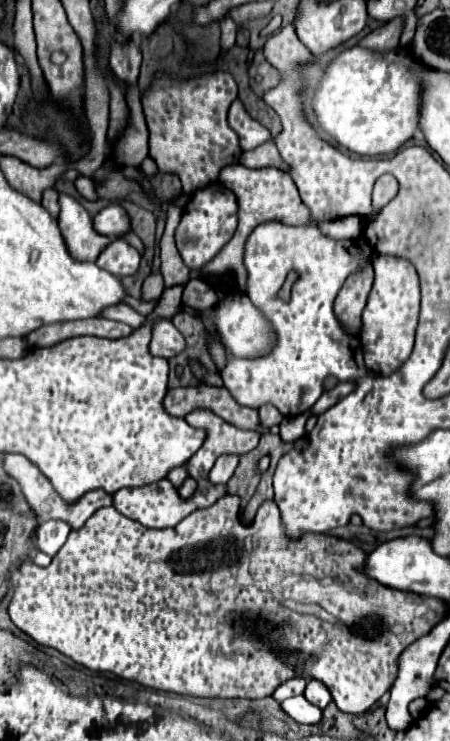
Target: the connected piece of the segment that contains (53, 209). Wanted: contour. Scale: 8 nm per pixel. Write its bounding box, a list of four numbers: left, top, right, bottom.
[42,189,60,217]

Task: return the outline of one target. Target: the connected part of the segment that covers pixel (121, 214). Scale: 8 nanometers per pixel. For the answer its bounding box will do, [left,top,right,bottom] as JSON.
[94,203,132,237]

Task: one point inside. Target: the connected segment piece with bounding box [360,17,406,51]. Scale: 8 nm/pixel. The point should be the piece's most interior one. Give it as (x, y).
(386, 37)

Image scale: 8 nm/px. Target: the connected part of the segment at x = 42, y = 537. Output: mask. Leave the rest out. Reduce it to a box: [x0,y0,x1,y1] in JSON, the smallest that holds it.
[38,521,70,557]

